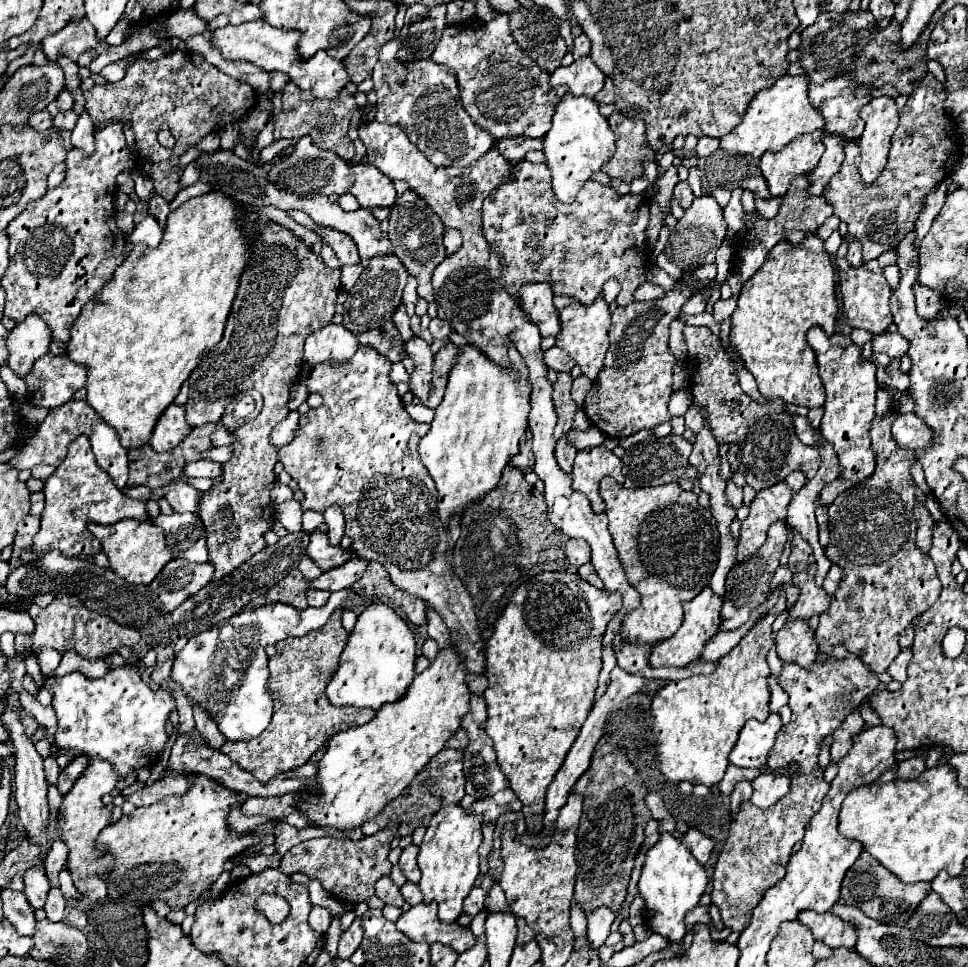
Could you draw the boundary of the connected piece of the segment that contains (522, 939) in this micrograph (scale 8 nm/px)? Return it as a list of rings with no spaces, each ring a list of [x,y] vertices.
[[[517,917],[517,927],[519,927],[519,935],[517,935],[517,943],[527,943],[531,939],[535,939],[533,929],[525,923],[523,917]]]

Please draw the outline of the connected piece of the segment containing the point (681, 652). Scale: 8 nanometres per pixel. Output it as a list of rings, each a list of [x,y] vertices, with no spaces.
[[[709,587],[703,589],[693,601],[685,603],[685,619],[683,619],[679,631],[673,637],[669,637],[653,647],[653,653],[649,659],[651,667],[685,667],[685,665],[695,663],[701,657],[705,643],[719,631],[719,625],[723,621],[721,605],[723,605],[723,599],[719,595],[715,595]]]

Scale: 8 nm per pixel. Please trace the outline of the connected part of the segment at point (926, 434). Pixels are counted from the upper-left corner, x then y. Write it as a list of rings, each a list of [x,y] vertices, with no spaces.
[[[897,413],[893,421],[893,439],[901,449],[925,449],[931,443],[931,431],[915,413]]]

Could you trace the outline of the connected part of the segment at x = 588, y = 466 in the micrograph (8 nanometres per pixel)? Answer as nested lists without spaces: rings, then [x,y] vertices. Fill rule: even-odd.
[[[603,445],[599,447],[589,447],[577,453],[575,457],[575,465],[573,465],[573,489],[581,491],[589,501],[595,513],[603,513],[605,511],[605,503],[599,495],[599,481],[607,475],[615,477],[619,483],[623,483],[623,475],[621,475],[621,459],[615,457],[611,451],[607,451]]]

